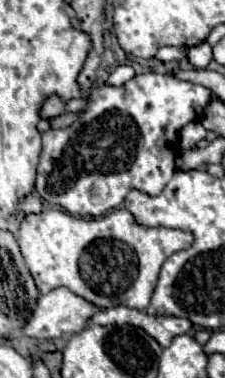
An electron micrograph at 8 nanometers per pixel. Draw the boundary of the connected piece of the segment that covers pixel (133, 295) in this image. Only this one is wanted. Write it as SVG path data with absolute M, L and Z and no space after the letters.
M44 209L26 215L18 229L22 257L40 293L64 285L102 309L116 305L146 309L164 259L188 249L192 241L194 237L188 231L138 225L126 209L110 211L100 219L82 219L66 211Z

